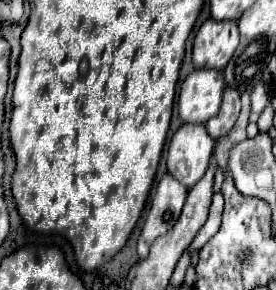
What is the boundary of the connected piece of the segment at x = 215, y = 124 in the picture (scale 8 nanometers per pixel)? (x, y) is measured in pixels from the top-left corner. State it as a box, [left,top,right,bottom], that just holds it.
[206,88,240,140]

